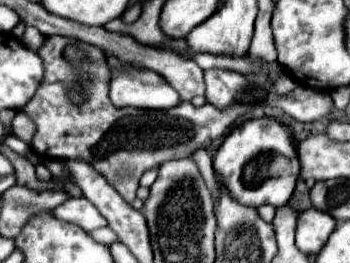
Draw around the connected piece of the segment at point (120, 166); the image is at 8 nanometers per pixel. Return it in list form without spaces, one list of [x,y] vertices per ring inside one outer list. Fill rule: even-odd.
[[[46,36],[44,44],[36,52],[44,62],[44,78],[32,100],[22,110],[36,122],[38,128],[30,148],[34,152],[40,150],[38,154],[44,158],[48,156],[58,160],[88,162],[126,202],[132,202],[136,198],[138,180],[146,170],[158,168],[162,162],[174,158],[192,156],[200,148],[208,148],[218,136],[224,134],[226,128],[234,124],[240,114],[254,108],[254,102],[250,98],[248,102],[236,102],[228,110],[218,110],[212,104],[194,108],[190,102],[180,102],[170,110],[116,108],[108,98],[110,68],[104,60],[106,56],[102,50],[98,50],[98,46],[86,46],[86,42],[74,42],[74,38]],[[66,44],[78,44],[90,52],[90,62],[84,70],[86,102],[82,106],[74,106],[68,96],[68,90],[74,82],[74,70],[62,56]]]

